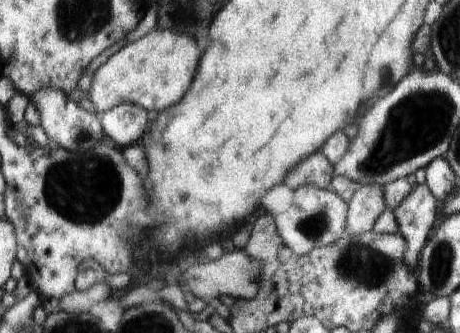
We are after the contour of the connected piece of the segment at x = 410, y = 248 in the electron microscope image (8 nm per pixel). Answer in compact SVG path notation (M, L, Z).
M424 183L413 186L411 193L393 209L399 224L399 234L403 235L407 243L403 261L411 270L416 270L422 249L435 225L438 204Z

